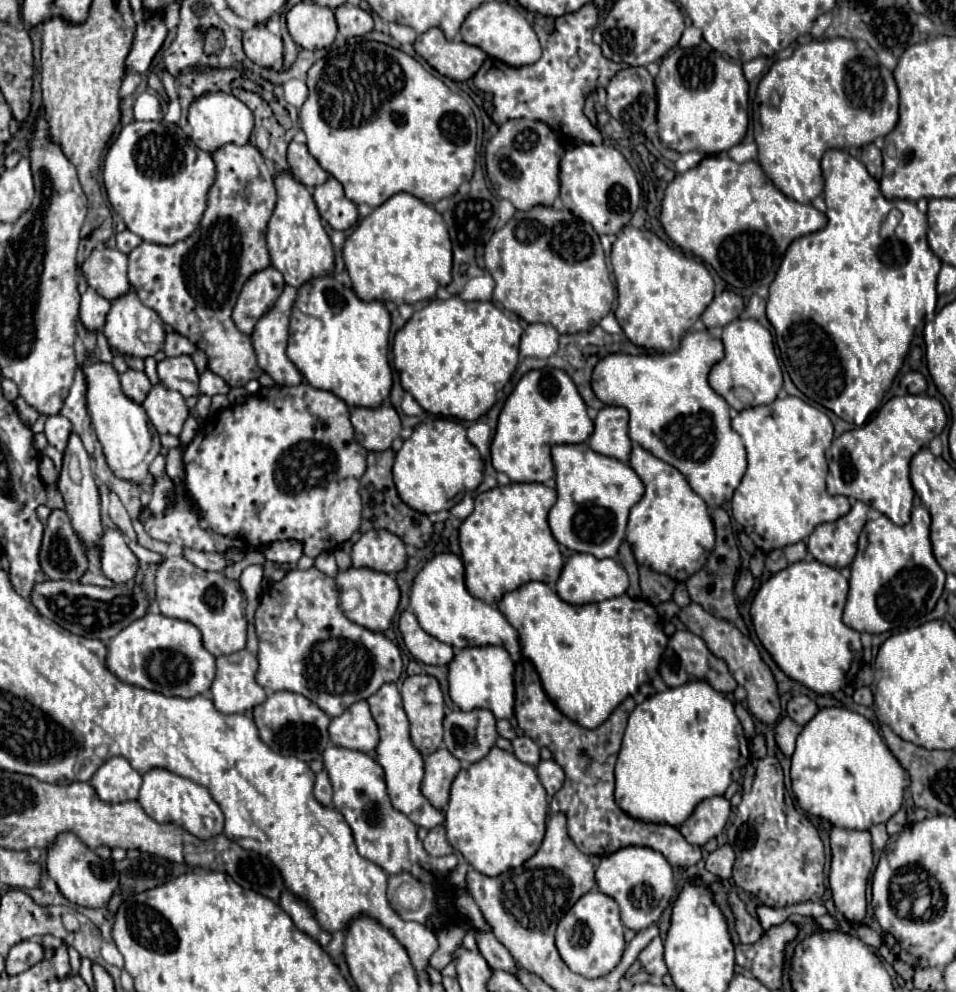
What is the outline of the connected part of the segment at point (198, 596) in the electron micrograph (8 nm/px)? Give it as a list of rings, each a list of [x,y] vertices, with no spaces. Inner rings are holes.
[[[166,556],[158,564],[158,572],[156,572],[156,604],[164,616],[194,624],[202,634],[204,648],[214,656],[238,652],[246,644],[246,598],[240,590],[240,584],[236,580],[228,580],[220,572],[208,572],[196,568],[192,562],[184,560],[184,556]]]

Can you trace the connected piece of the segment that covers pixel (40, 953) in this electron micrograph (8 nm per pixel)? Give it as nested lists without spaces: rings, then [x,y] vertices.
[[[24,940],[24,942],[10,948],[10,952],[6,956],[6,972],[10,976],[16,976],[16,974],[32,968],[38,960],[44,958],[44,954],[46,952],[38,942]]]

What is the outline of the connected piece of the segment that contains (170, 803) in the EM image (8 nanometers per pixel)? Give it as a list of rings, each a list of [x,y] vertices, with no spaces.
[[[152,768],[146,774],[142,774],[142,788],[138,796],[140,806],[148,816],[152,816],[156,822],[176,822],[178,826],[184,826],[190,834],[198,838],[212,838],[222,832],[224,814],[220,806],[212,800],[210,792],[192,780],[186,780],[178,774],[172,774],[164,768]]]

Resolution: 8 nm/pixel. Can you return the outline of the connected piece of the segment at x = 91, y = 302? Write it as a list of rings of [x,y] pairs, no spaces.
[[[88,288],[82,294],[80,302],[80,320],[88,330],[100,330],[106,322],[106,314],[110,310],[110,300],[96,294],[96,290]]]

